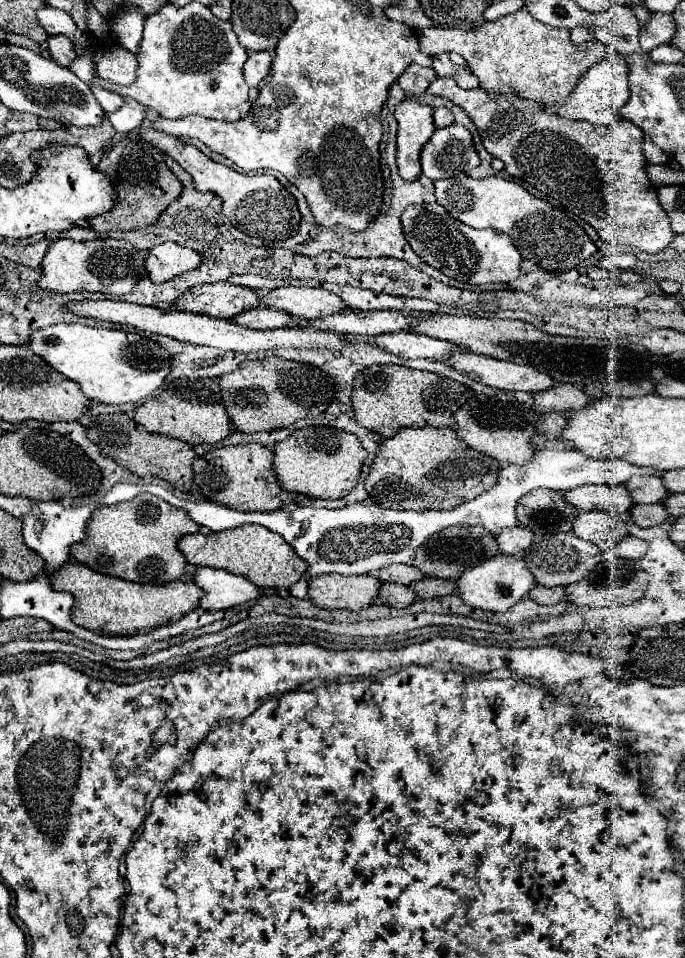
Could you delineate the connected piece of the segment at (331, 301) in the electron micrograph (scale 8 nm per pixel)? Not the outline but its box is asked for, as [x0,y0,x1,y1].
[262,288,348,320]

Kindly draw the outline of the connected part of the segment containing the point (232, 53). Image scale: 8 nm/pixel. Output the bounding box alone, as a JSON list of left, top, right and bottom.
[100,2,248,122]

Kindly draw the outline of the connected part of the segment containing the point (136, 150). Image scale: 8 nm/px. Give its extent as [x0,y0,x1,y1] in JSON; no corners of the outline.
[88,138,182,232]

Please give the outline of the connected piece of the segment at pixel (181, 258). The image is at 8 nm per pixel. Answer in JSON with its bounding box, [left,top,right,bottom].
[146,242,202,284]

